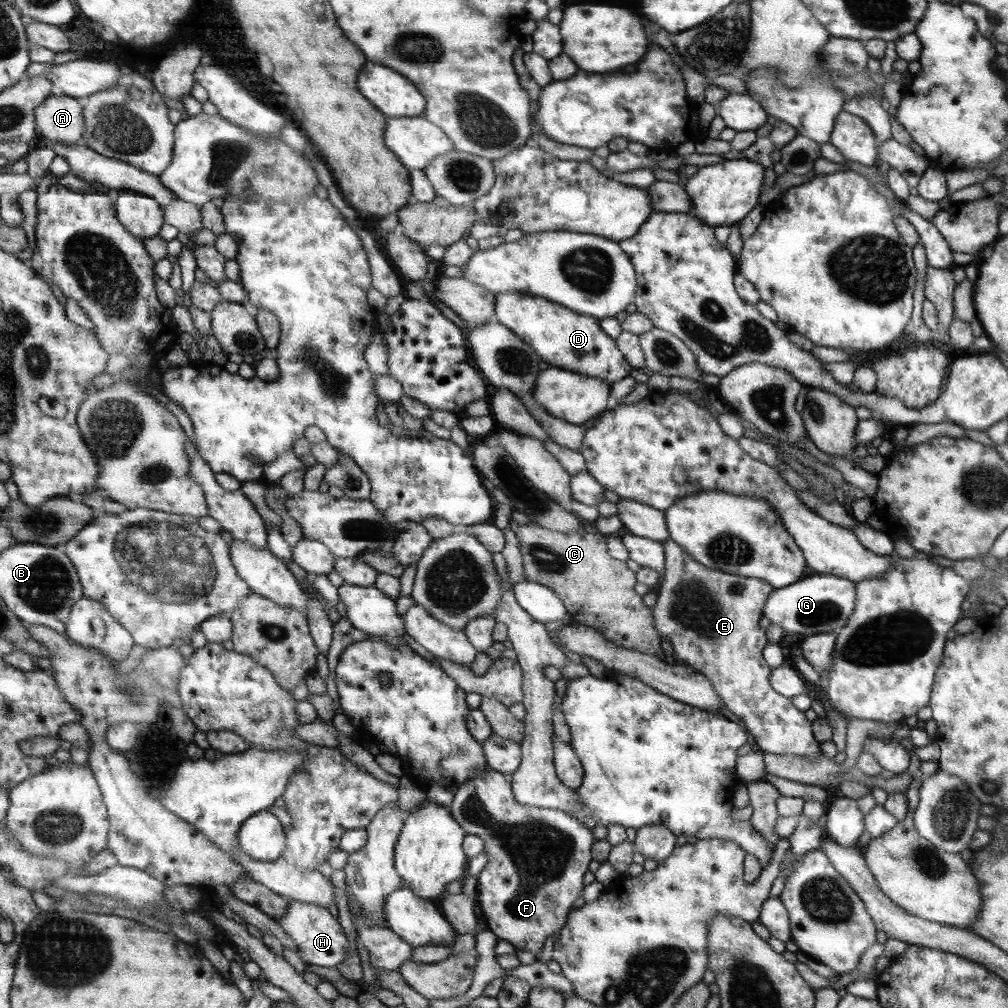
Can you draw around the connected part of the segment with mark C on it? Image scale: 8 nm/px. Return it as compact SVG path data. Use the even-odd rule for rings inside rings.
M512 515L509 516L508 523L510 529L514 530L514 533L518 536L518 541L522 544L522 559L527 580L539 582L543 584L542 586L550 588L568 610L572 623L594 628L609 642L628 650L648 654L659 659L664 658L664 654L660 654L662 652L661 633L658 632L654 618L652 618L652 610L646 608L642 604L643 597L638 596L632 590L636 586L636 576L634 576L632 570L626 568L627 562L618 562L618 560L612 560L608 556L604 536L588 534L585 529L576 532L576 534L572 534L572 532L566 534L530 523L521 526L512 519Z

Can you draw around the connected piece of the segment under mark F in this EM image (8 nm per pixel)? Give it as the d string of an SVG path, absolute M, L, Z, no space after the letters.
M489 766L472 779L465 780L457 788L453 803L446 808L468 834L479 836L485 842L483 853L488 854L490 862L478 875L478 902L483 909L486 928L499 940L510 942L516 951L531 952L536 957L546 938L565 926L574 901L586 885L585 874L593 860L590 850L596 841L592 829L562 810L518 805L511 780Z

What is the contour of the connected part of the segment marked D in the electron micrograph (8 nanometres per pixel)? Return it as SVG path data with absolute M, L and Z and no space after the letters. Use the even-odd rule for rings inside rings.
M512 291L495 295L494 317L505 324L512 333L516 333L530 348L541 357L543 365L569 369L584 376L606 380L610 384L632 375L637 383L649 383L649 376L639 368L630 372L630 364L618 349L616 341L601 328L599 318L588 316L565 305L546 300L545 297Z

